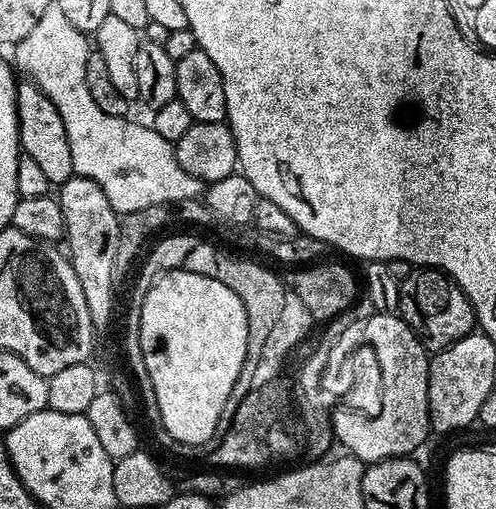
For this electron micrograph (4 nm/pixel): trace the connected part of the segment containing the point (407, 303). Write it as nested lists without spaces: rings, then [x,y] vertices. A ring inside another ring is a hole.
[[[414,268],[398,288],[397,313],[412,328],[427,351],[437,352],[475,333],[474,305],[449,274],[438,268]]]

